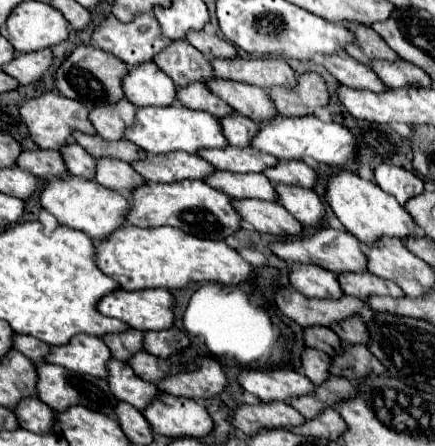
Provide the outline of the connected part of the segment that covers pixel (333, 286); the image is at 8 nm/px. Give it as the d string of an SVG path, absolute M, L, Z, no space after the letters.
M291 265L291 285L309 299L341 299L343 291L337 277L315 265Z

